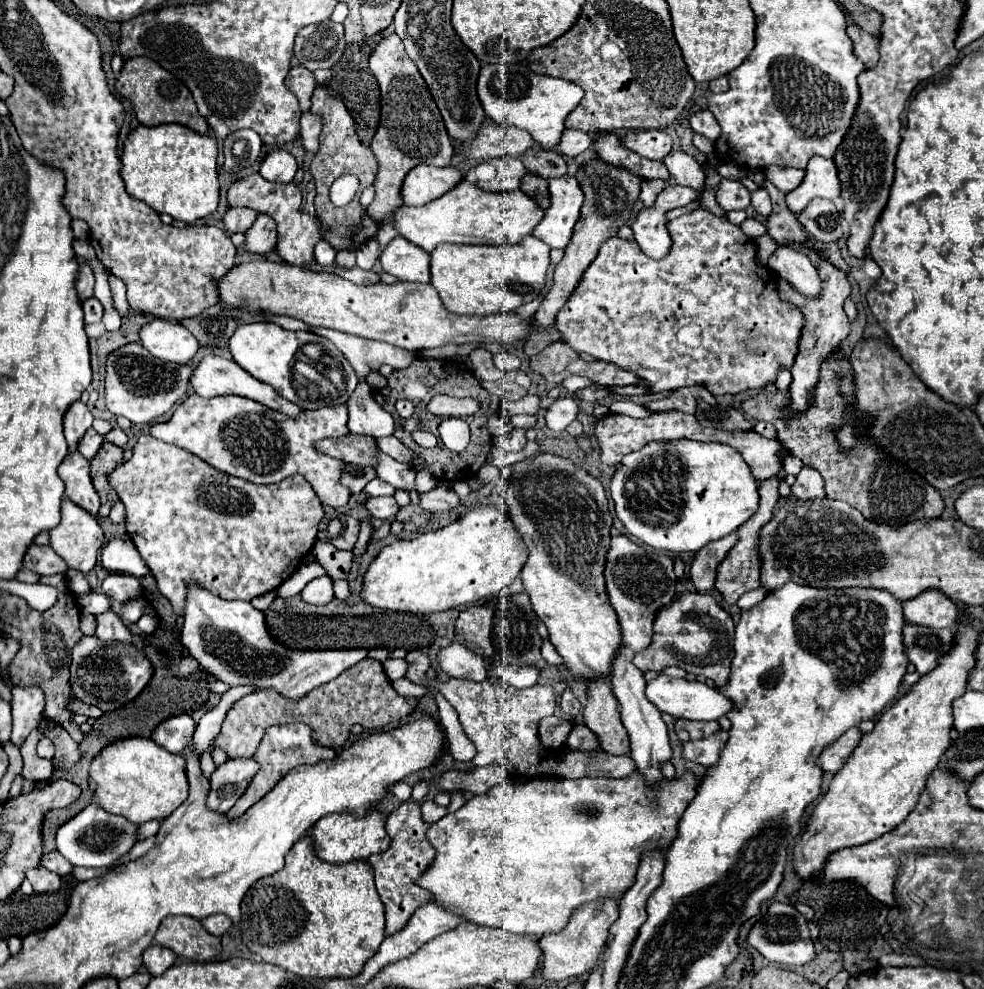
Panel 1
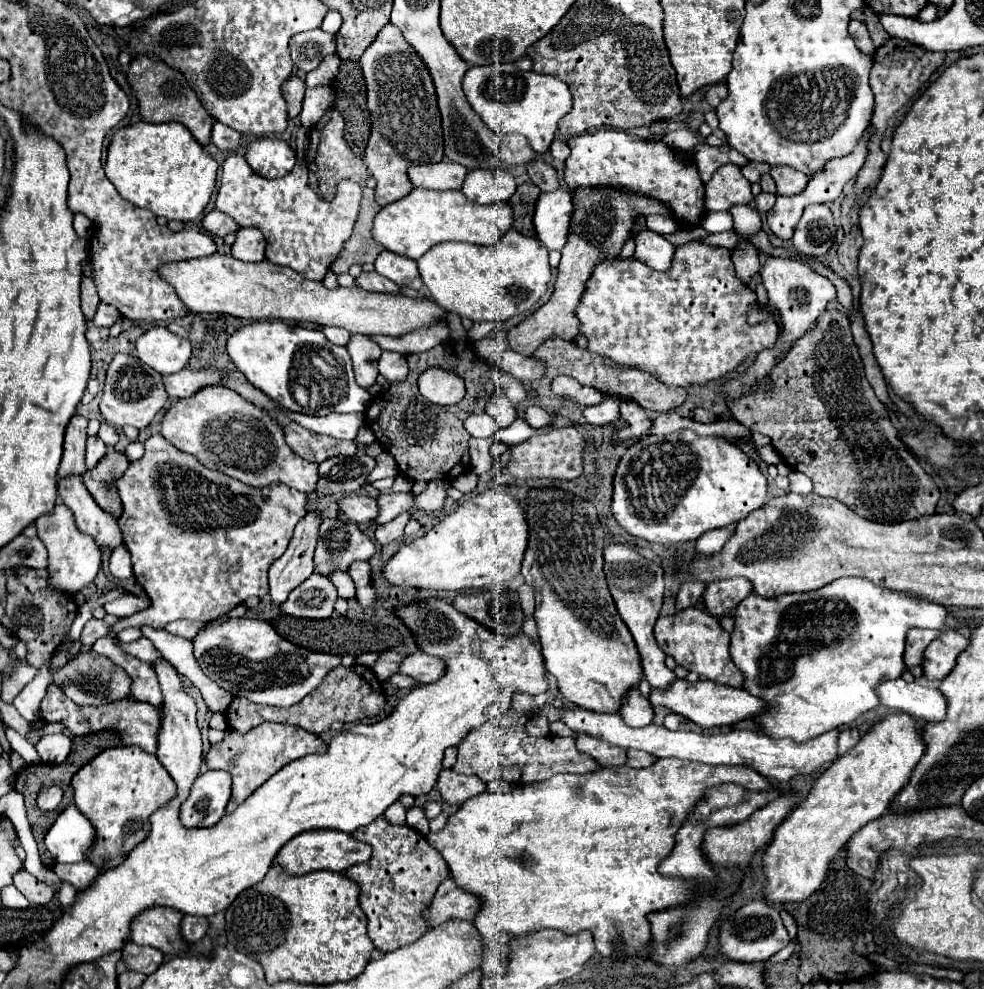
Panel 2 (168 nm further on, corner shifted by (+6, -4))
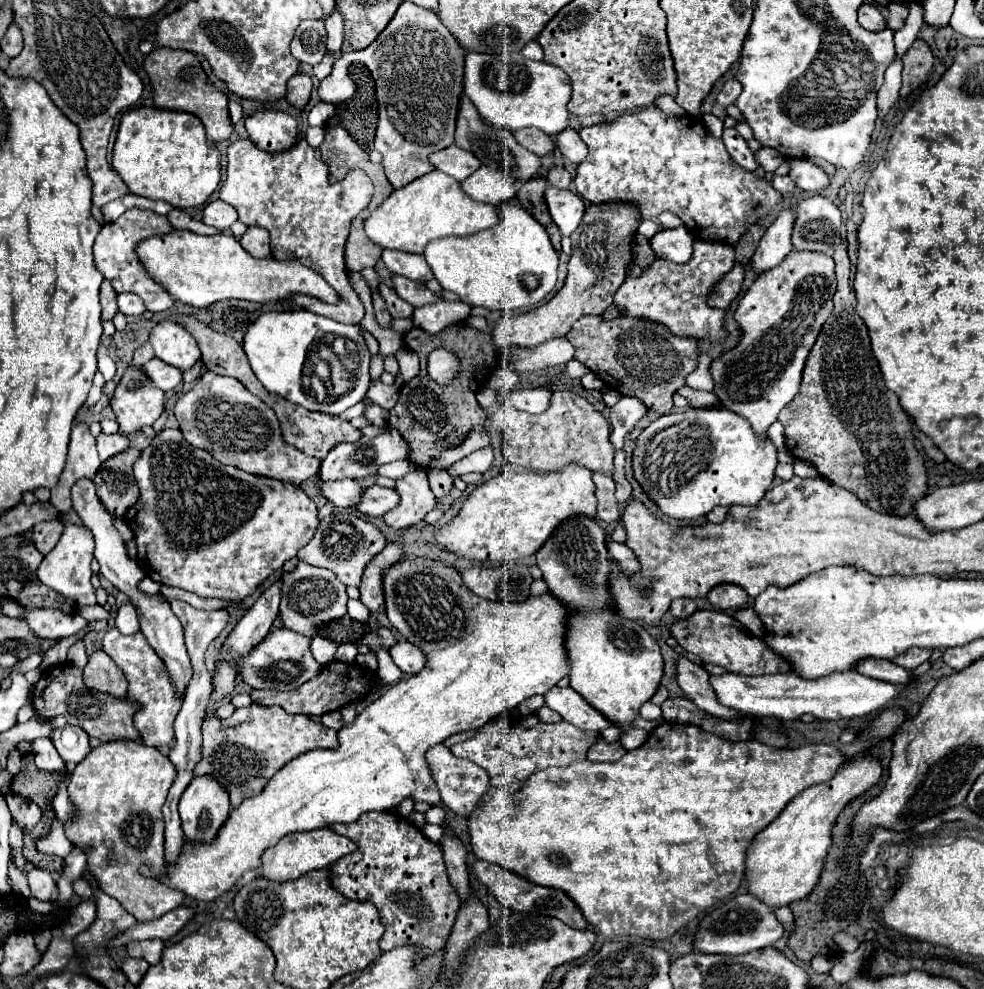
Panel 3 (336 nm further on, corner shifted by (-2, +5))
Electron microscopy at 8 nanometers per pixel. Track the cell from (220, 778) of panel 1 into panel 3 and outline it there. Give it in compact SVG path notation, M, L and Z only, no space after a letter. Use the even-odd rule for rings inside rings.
M196 776L184 790L178 812L188 840L210 842L230 814L230 798L214 778Z

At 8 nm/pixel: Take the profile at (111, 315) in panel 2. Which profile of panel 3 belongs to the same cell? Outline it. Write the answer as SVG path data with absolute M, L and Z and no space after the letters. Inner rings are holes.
M132 292L118 294L118 312L124 316L140 316L144 312L144 302Z

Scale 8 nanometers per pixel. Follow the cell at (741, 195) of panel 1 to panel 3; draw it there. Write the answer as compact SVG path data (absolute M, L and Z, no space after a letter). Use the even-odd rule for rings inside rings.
M734 128L724 129L722 142L724 142L728 154L732 156L732 162L734 162L734 164L738 164L740 168L744 168L744 170L748 170L748 172L754 172L754 170L758 168L752 150L748 148L746 140L744 140Z

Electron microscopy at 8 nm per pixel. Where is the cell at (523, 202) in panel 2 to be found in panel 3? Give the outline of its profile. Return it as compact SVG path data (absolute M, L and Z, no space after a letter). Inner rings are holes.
M532 178L524 184L520 184L516 198L528 210L528 214L532 214L546 228L554 248L560 252L560 230L548 214L548 206L544 202L544 190L546 190L546 180L544 178Z

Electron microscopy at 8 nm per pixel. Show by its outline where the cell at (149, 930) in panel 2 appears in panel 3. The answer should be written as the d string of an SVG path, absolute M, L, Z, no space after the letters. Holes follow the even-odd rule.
M114 740L108 744L96 746L76 768L72 770L68 778L68 794L70 800L78 806L80 814L74 818L74 822L68 824L66 836L68 840L80 848L88 856L88 872L98 878L100 890L108 892L112 898L116 898L124 910L128 910L138 922L152 922L166 912L182 906L184 894L180 890L168 888L162 882L156 882L152 878L144 878L138 874L140 864L152 866L156 874L164 868L164 816L162 806L166 802L168 790L176 778L176 768L172 766L170 758L164 756L158 748L144 746L136 740Z

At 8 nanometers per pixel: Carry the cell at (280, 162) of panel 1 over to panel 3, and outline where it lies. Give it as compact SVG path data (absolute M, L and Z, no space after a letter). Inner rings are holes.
M262 110L246 118L250 140L264 152L278 154L290 150L298 142L296 120L286 112Z

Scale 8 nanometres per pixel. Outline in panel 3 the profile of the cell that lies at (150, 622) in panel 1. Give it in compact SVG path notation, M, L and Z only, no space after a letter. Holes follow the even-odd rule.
M124 602L124 604L118 608L116 628L118 628L122 634L136 634L136 632L140 632L138 614L136 614L136 608L132 606L132 602Z

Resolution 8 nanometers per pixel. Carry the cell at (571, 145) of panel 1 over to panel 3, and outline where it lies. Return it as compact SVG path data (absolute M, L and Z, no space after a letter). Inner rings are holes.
M566 128L566 130L562 130L562 132L556 136L556 148L558 148L570 162L574 162L574 164L582 162L582 160L586 158L586 154L588 154L586 144L584 144L582 138L578 136L578 132L572 130L572 128Z

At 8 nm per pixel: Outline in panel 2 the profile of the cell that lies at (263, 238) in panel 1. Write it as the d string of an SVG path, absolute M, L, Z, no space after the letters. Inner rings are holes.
M254 227L238 229L236 241L232 245L232 255L240 261L262 261L264 259L262 233Z

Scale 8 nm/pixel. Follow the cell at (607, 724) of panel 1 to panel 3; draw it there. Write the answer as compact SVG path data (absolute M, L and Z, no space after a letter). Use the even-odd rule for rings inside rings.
M602 736L594 742L594 746L588 750L588 760L592 762L616 762L626 754L624 746L620 742L606 742Z

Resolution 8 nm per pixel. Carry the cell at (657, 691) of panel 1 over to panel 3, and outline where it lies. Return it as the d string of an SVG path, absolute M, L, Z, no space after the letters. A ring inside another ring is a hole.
M724 672L720 676L710 676L710 686L722 706L728 706L742 716L774 716L780 720L796 720L802 714L812 714L822 720L860 718L886 706L900 692L900 688L888 682L872 680L860 672L836 672L818 680L802 680L792 672L770 676L740 676Z

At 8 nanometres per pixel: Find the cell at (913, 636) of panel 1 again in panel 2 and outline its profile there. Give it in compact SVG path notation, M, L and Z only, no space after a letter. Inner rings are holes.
M956 631L938 635L924 655L924 677L930 681L944 679L956 665L956 657L968 647L968 639Z

